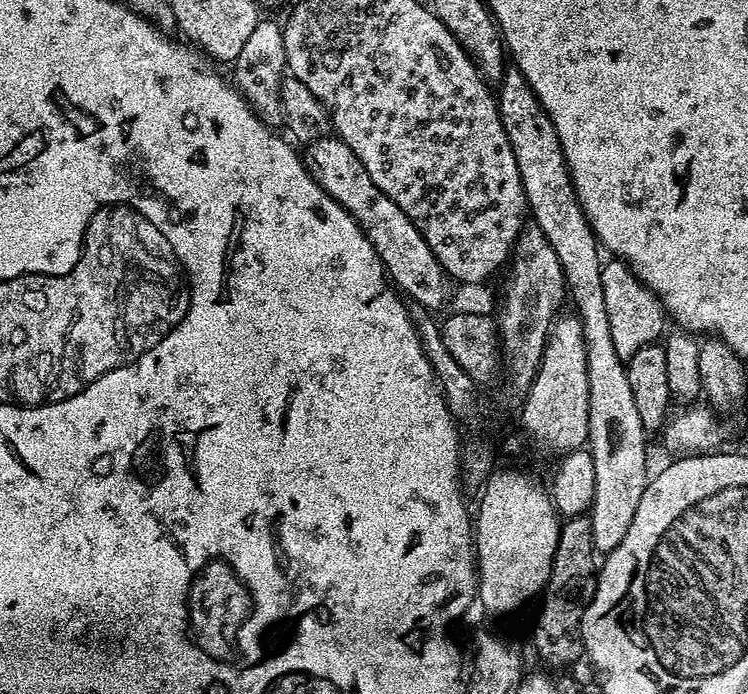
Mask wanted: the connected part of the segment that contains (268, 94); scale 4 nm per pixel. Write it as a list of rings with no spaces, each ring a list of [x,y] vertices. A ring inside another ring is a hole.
[[[260,18],[250,38],[243,43],[241,53],[230,64],[231,83],[252,111],[260,117],[263,124],[269,126],[283,125],[284,99],[280,97],[282,81],[286,75],[286,54],[284,53],[284,30],[279,23]]]

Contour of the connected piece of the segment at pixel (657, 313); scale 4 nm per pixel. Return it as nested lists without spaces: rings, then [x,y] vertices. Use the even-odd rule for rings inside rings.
[[[612,258],[601,267],[602,299],[606,302],[606,319],[610,322],[610,339],[614,342],[614,351],[618,358],[628,361],[642,346],[655,344],[665,335],[664,320],[666,313],[660,303],[660,297],[655,296],[631,268],[619,258]]]

